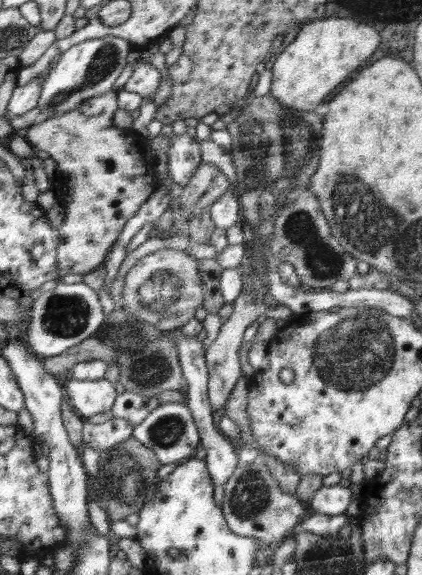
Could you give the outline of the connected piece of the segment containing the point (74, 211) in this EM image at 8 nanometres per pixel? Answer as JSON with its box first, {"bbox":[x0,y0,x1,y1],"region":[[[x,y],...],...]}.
{"bbox":[25,91,162,278],"region":[[[108,91],[100,97],[94,97],[80,105],[80,109],[54,117],[42,124],[36,124],[25,135],[35,150],[42,150],[57,162],[56,173],[60,179],[68,181],[66,191],[58,196],[66,208],[66,218],[61,225],[61,244],[59,247],[59,270],[61,278],[81,273],[87,276],[108,261],[108,255],[120,235],[124,233],[126,223],[138,215],[138,211],[148,203],[148,199],[162,187],[158,183],[159,170],[154,150],[148,148],[140,133],[124,133],[125,129],[115,125],[116,113],[120,112],[119,91]]]}

